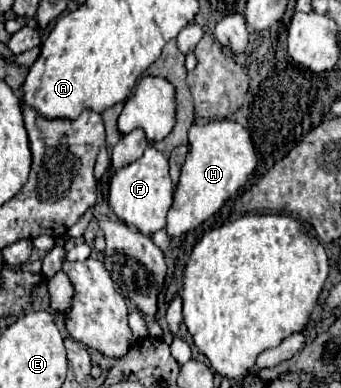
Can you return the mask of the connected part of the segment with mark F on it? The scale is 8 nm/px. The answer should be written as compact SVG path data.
M153 145L141 159L117 169L109 185L109 207L121 221L135 225L143 235L153 235L165 227L165 215L171 207L171 201L173 181L169 177L169 165L163 153L159 153Z

